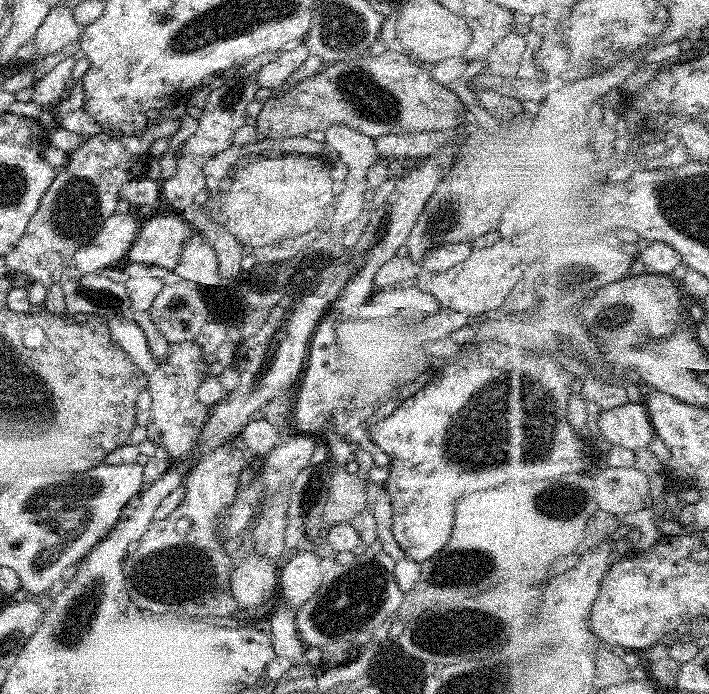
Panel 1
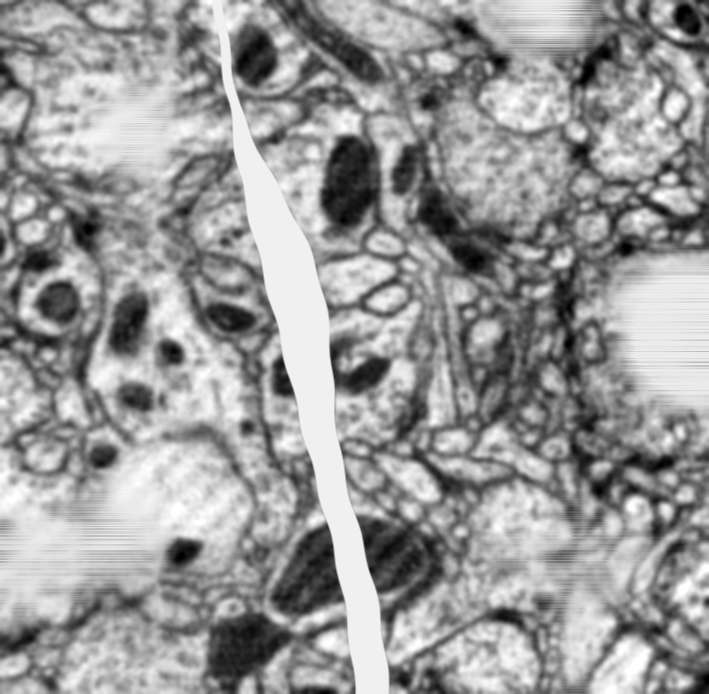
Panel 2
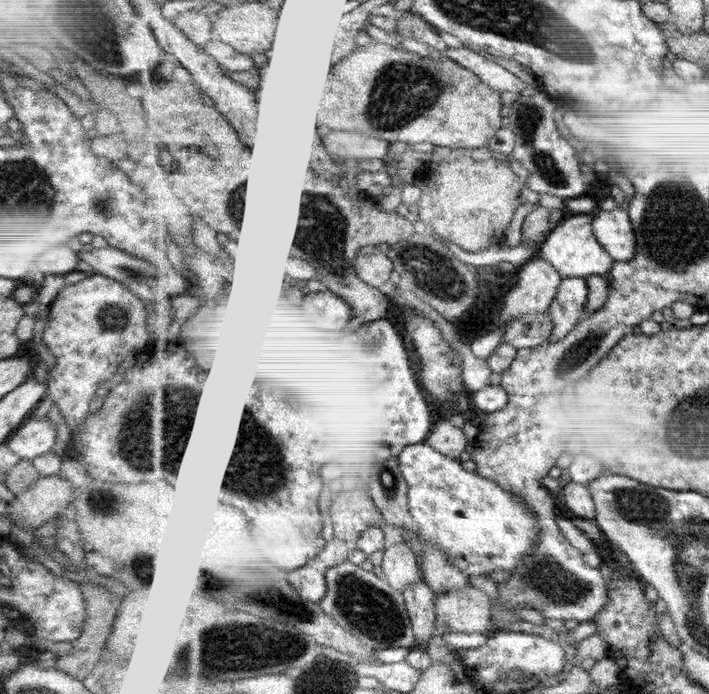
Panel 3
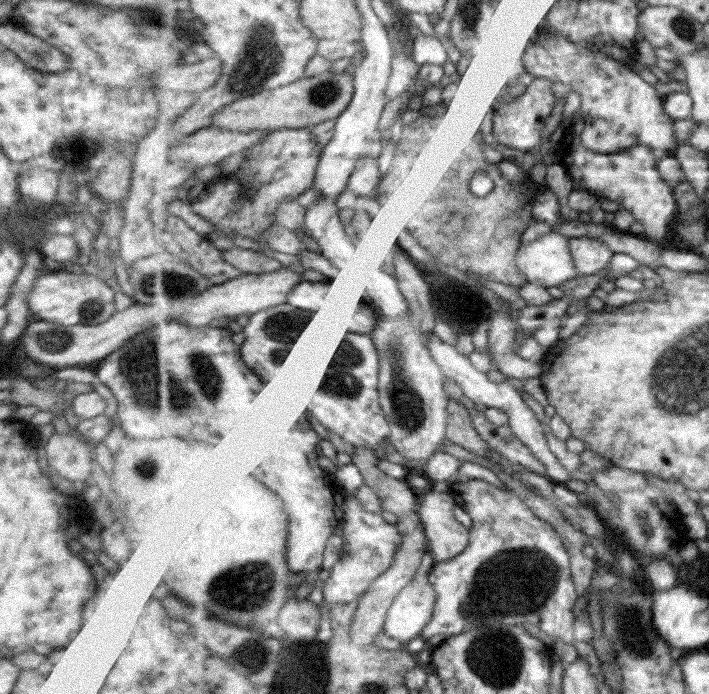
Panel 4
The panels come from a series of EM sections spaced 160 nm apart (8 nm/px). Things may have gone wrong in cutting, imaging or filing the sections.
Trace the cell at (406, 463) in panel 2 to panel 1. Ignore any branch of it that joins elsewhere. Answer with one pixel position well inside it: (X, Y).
(253, 579)

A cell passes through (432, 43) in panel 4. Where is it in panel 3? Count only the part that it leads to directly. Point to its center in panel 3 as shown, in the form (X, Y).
(493, 75)

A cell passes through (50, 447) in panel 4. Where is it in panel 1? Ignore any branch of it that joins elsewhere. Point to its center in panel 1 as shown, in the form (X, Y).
(623, 490)

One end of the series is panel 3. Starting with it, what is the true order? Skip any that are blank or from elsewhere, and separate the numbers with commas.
3, 1, 4, 2

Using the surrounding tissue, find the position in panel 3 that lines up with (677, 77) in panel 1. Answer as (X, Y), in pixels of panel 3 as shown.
(18, 66)

